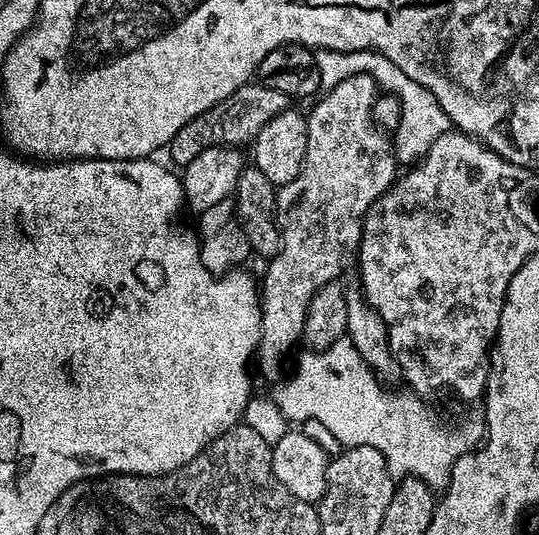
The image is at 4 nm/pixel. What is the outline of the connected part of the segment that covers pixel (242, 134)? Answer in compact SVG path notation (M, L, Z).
M259 82L243 84L230 98L218 102L218 106L198 114L198 118L194 118L190 122L186 122L186 126L182 126L182 130L178 130L178 134L174 134L174 138L168 144L167 155L172 155L173 162L171 161L171 163L173 165L183 166L194 162L194 158L198 158L198 154L202 154L202 150L207 148L251 145L258 130L262 130L262 126L266 126L266 122L270 122L270 118L282 114L289 106L290 97L281 94L279 90L263 88Z

